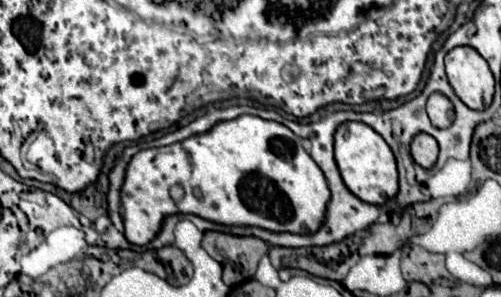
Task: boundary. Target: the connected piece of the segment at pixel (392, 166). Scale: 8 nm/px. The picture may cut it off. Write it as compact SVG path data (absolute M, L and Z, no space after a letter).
M346 121L336 129L334 135L334 157L346 187L362 201L382 205L398 191L398 171L396 159L388 143L366 123Z

